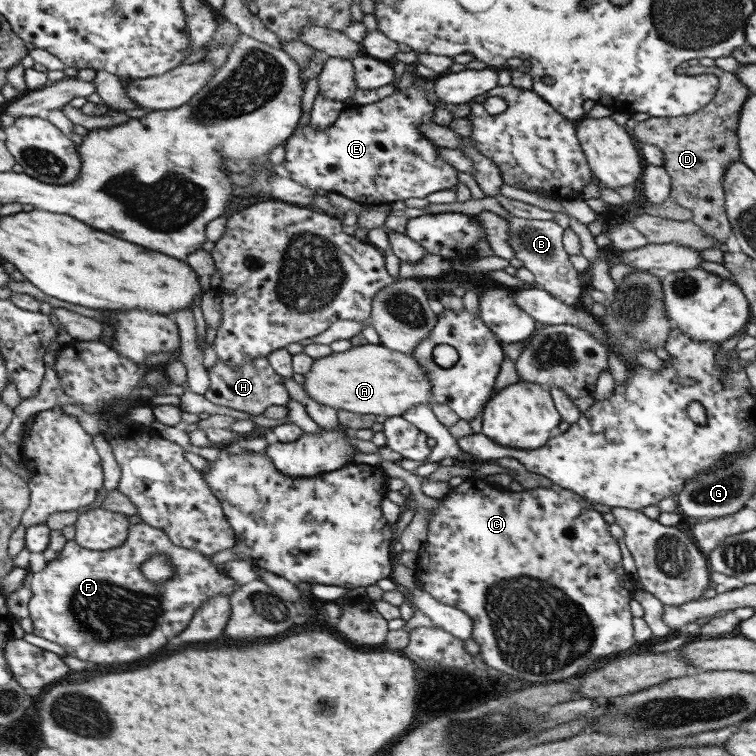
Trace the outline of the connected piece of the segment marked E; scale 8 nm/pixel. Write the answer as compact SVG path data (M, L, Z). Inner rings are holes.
M412 84L403 91L395 89L393 94L371 104L345 107L326 129L317 130L311 125L295 127L284 140L284 160L280 171L293 182L315 190L336 192L353 202L366 207L379 207L405 198L426 198L431 192L455 186L455 168L449 166L437 153L439 147L417 130L417 125L431 121L435 106L428 103L424 90Z

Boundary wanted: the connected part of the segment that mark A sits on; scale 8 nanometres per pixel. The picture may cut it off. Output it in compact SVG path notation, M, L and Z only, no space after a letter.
M354 344L343 352L316 358L303 376L301 389L308 397L329 408L357 414L401 416L416 404L433 404L431 385L410 355L389 350L380 344Z

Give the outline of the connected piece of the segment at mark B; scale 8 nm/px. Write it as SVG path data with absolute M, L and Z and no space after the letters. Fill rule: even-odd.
M513 215L504 219L507 221L507 245L511 247L513 257L535 277L533 285L558 298L565 306L580 305L583 287L563 250L561 227L552 220L525 219Z

